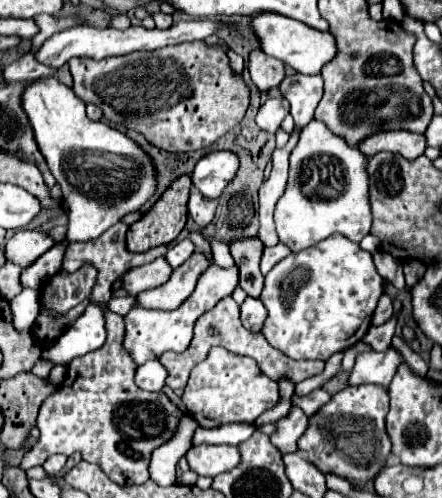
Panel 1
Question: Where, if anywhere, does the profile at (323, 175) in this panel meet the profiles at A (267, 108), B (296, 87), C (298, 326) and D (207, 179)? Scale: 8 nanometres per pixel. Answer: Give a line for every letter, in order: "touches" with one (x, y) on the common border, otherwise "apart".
A: apart
B: touches (307, 123)
C: touches (325, 239)
D: apart

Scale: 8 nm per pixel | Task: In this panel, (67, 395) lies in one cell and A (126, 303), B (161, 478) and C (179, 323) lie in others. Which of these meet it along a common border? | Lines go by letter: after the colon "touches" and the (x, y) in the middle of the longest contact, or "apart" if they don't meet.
A: touches (115, 312)
B: touches (160, 445)
C: touches (124, 346)

